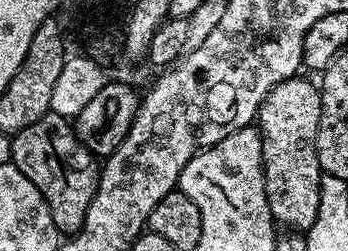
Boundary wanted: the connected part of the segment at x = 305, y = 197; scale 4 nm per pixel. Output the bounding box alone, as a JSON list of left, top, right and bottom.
[256,78,323,234]

